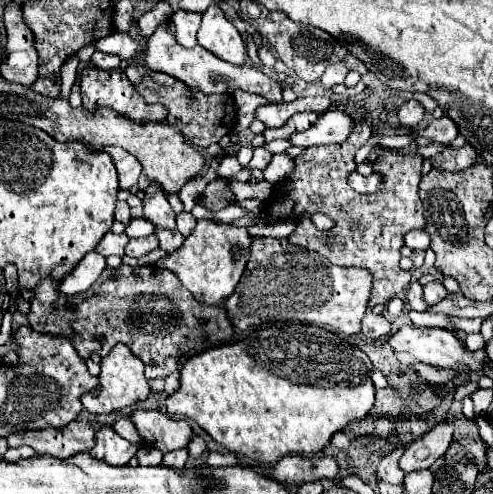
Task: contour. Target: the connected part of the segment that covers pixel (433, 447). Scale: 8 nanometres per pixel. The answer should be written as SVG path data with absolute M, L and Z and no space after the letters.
M436 423L428 433L414 439L408 449L404 451L400 459L400 467L404 467L406 473L418 471L418 469L430 469L448 449L452 439L452 427L448 423Z

